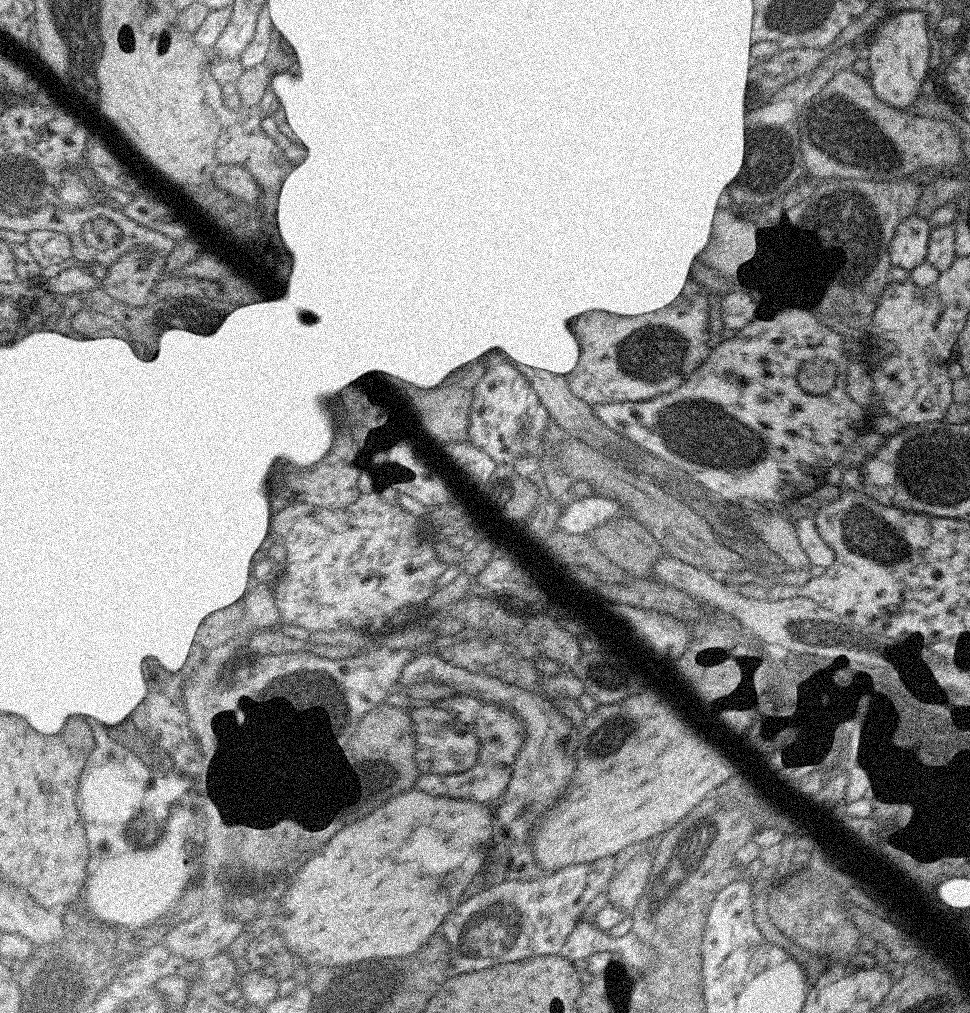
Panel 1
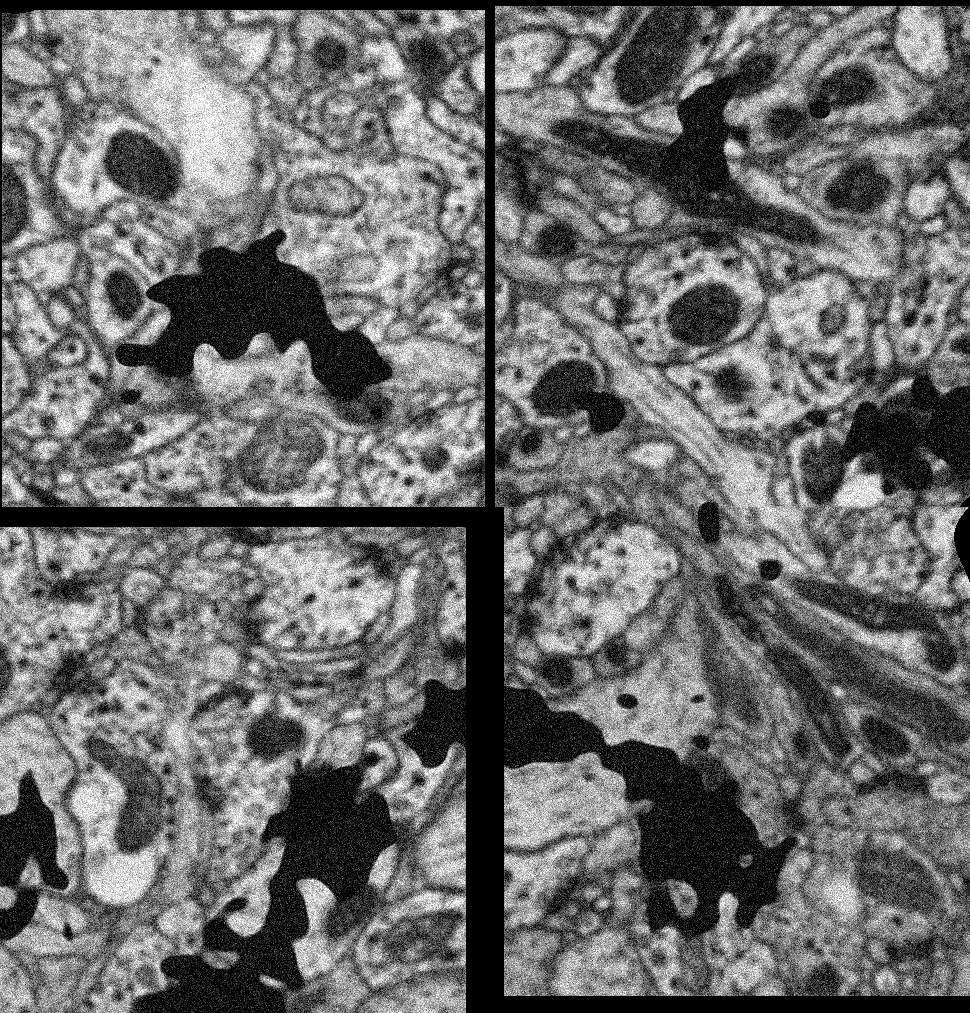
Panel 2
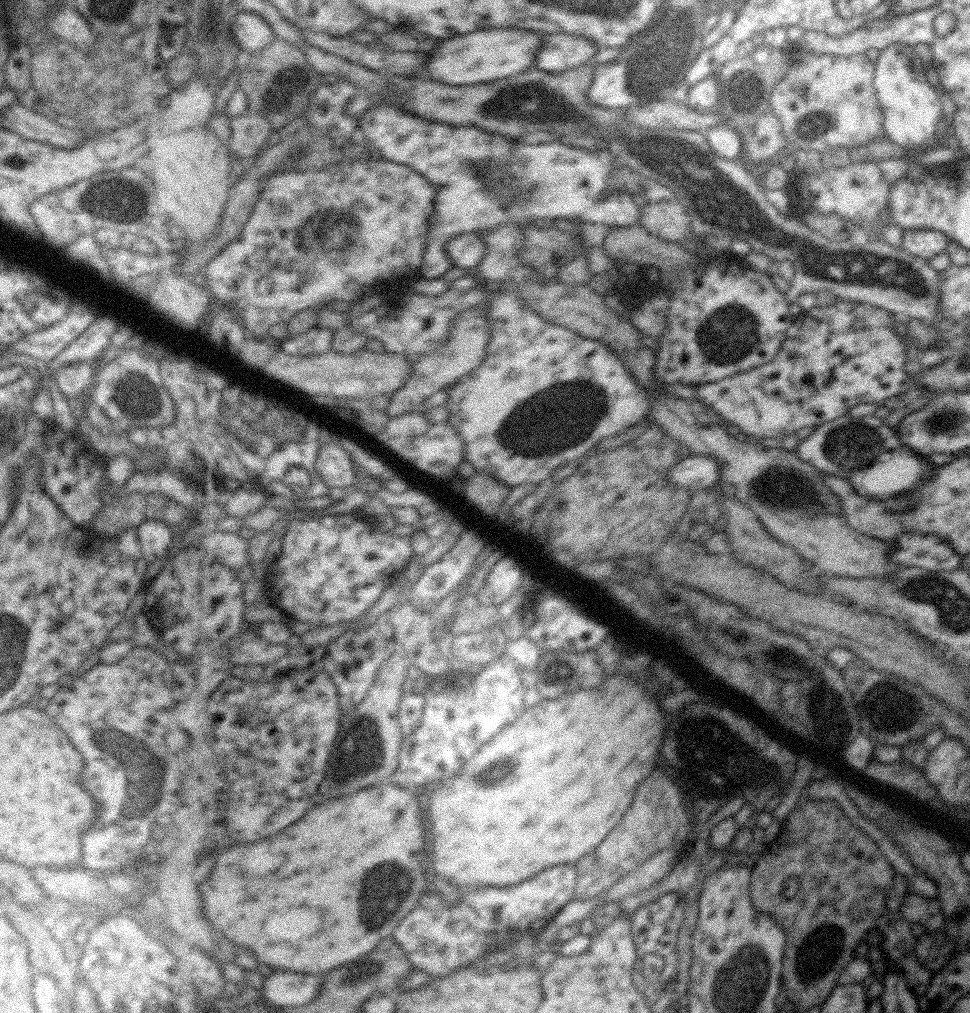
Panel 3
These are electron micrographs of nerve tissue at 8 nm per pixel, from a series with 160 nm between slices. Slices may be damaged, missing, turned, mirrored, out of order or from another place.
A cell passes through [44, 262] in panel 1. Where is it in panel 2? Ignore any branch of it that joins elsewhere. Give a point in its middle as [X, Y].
[48, 269]

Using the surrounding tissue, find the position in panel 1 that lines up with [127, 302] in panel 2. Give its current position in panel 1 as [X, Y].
[141, 256]

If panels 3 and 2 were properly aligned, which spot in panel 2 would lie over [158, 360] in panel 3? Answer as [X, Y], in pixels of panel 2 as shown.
[149, 440]

